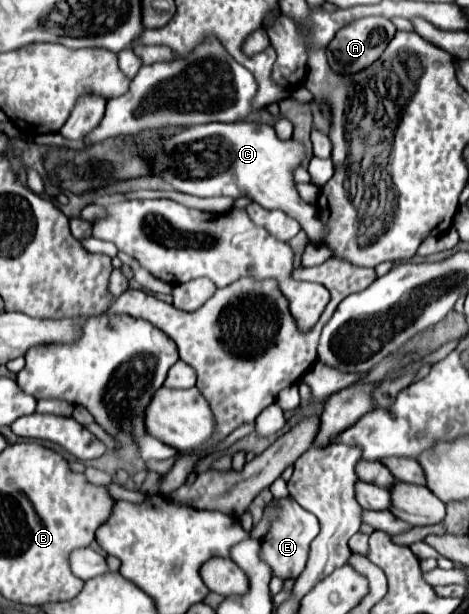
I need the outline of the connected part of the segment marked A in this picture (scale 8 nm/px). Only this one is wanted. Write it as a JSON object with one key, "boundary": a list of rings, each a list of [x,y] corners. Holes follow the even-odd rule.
{"boundary":[[[363,17],[359,21],[349,23],[347,27],[337,31],[335,39],[327,47],[331,69],[339,75],[353,75],[353,73],[367,69],[373,61],[377,61],[383,55],[393,33],[395,33],[395,27],[391,25],[391,21],[383,17]],[[373,29],[377,29],[377,33],[373,33]]]}

